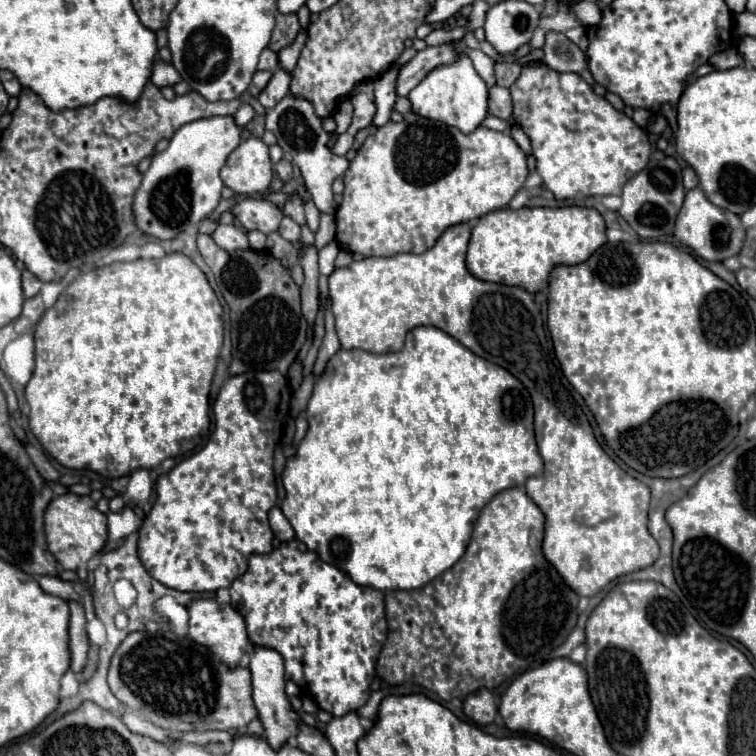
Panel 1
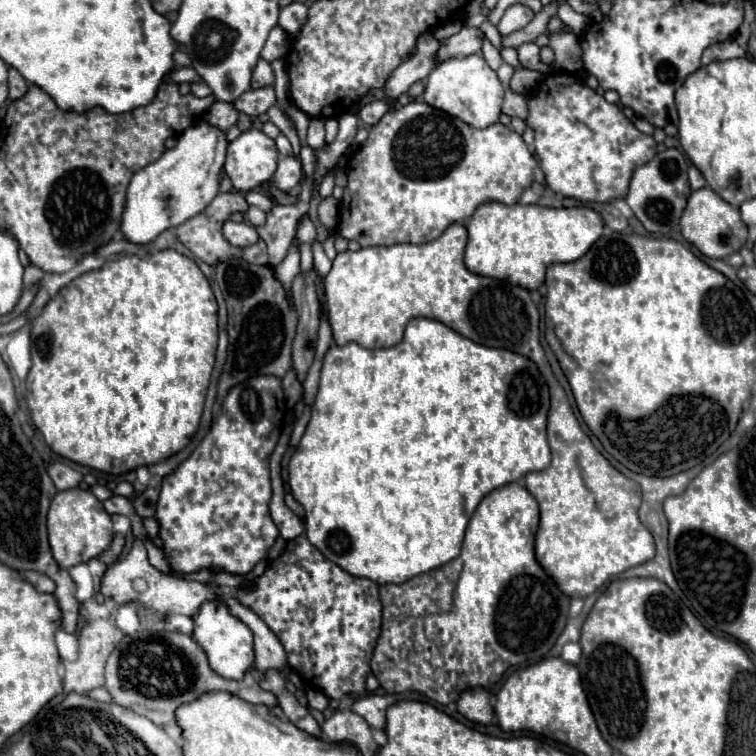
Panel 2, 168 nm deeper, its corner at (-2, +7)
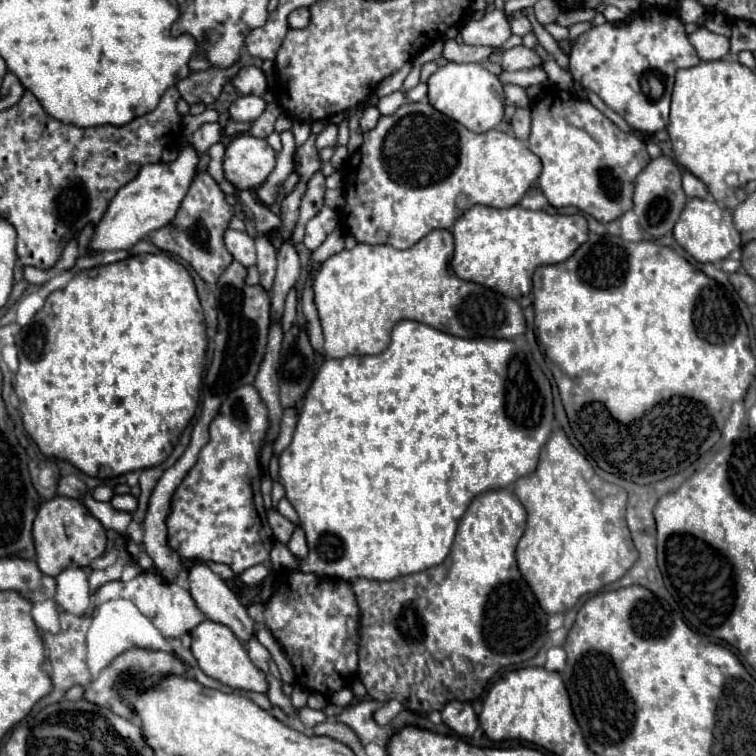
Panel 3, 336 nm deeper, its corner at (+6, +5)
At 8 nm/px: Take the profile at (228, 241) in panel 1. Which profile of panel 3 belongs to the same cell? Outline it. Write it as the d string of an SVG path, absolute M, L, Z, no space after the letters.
M228 229L224 235L224 243L226 243L226 249L230 251L230 255L238 263L242 263L244 267L256 265L256 247L254 247L254 239L250 235Z

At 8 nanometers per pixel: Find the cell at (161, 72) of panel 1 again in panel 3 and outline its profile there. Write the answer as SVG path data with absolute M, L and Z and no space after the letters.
M238 59L234 65L220 69L220 67L212 67L206 71L198 71L198 73L190 73L186 79L182 79L176 87L180 97L188 103L188 105L196 105L196 103L204 103L210 105L220 97L222 85L232 79L246 63L242 59Z

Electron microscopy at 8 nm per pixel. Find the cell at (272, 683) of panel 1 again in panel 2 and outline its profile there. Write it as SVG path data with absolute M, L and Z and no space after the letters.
M228 597L226 605L232 609L236 617L240 617L240 621L248 625L248 629L254 635L254 657L256 657L254 669L260 673L260 677L264 677L264 673L268 673L270 669L284 671L286 667L284 647L280 645L278 637L268 629L268 625L264 625L264 621L256 617L256 613L252 613L250 609L244 609L244 605L236 601L236 597Z

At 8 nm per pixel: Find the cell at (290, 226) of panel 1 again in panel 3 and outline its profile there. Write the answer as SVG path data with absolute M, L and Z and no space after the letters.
M270 235L256 237L256 249L258 249L258 263L256 269L260 273L260 285L270 291L276 275L276 249L272 247Z

